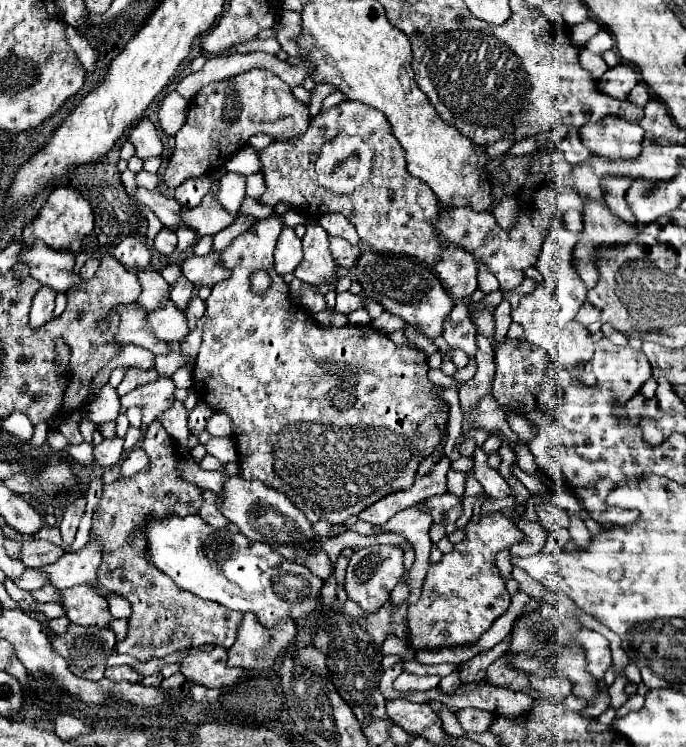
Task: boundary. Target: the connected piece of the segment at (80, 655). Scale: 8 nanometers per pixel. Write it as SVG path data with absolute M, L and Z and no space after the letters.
M69 625L65 635L55 635L53 649L67 659L69 669L85 679L99 681L113 651L113 635L107 629Z

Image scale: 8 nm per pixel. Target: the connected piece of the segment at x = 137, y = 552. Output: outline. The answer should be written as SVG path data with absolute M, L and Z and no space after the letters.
M153 421L145 439L141 441L143 451L149 455L149 467L133 475L131 479L117 479L103 487L101 503L93 517L91 535L103 541L103 561L99 565L99 593L109 591L127 597L133 605L133 615L129 617L127 637L117 643L117 653L127 653L139 661L149 661L151 657L165 657L169 653L197 647L203 643L215 643L229 649L237 639L237 629L243 621L241 611L231 611L209 599L199 599L191 591L183 591L171 583L169 575L157 571L149 561L147 549L147 519L167 519L171 515L199 515L203 505L203 489L185 481L177 467L179 457L173 449L175 441L163 429L159 421Z

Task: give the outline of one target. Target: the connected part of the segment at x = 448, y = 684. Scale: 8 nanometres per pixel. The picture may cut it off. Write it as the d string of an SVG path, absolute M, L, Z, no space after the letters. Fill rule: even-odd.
M451 673L451 675L447 675L447 677L441 679L439 689L441 689L441 693L453 693L459 685L461 685L461 681L459 681L459 673Z

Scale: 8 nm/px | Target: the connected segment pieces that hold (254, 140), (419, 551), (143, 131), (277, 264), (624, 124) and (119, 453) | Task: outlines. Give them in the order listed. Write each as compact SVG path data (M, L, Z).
M257 133L257 135L253 135L253 137L247 141L247 145L249 145L249 147L253 147L255 151L261 151L261 149L270 145L273 141L273 137L269 137L269 135L265 135L263 133Z
M419 503L405 507L403 511L399 511L395 517L391 517L383 529L385 531L395 531L395 533L403 533L413 549L415 549L415 563L407 573L407 585L409 585L409 603L417 603L419 595L421 595L421 585L423 579L431 567L431 559L429 559L429 551L431 551L431 539L429 539L429 527L431 527L433 519L431 513L423 511L423 507L419 507Z
M141 119L129 133L129 141L135 145L135 155L141 159L161 155L163 143L159 137L159 129L149 119Z
M285 226L280 233L274 251L274 267L279 275L291 273L303 258L302 241L294 229Z
M607 115L599 123L579 129L581 141L595 153L609 159L635 159L641 153L643 127L621 115Z
M121 437L103 439L103 443L95 447L95 461L101 467L113 467L121 461L121 457L123 457L123 439Z

